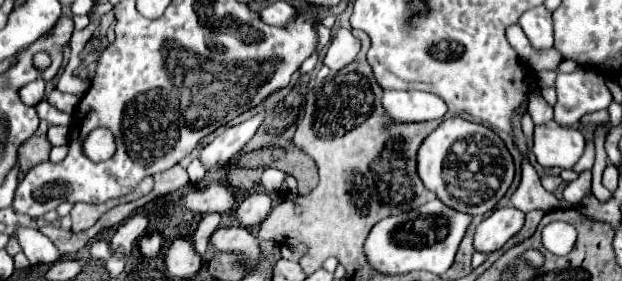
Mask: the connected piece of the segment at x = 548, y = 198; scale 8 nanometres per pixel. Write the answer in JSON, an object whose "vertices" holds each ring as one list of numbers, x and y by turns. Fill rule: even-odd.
{"vertices":[[529,159,523,161,523,175,517,191,511,195,511,205,517,207,523,213,529,213,533,209,541,211,557,211,559,203,553,193,547,193,539,181,537,171,529,163]]}

